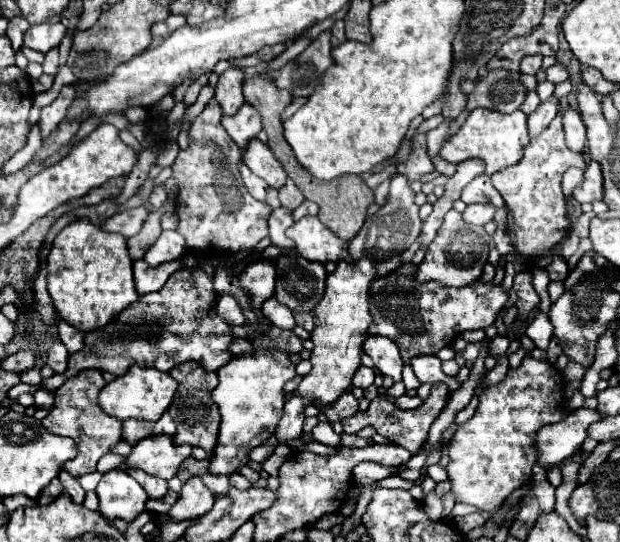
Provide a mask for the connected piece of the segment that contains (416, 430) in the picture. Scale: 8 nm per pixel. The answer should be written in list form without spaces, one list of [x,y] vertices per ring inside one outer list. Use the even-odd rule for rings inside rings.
[[[438,382],[438,384],[432,386],[430,398],[424,400],[422,406],[418,406],[418,408],[414,408],[414,410],[400,410],[394,402],[386,400],[384,396],[378,396],[378,398],[374,398],[374,400],[370,402],[370,408],[368,408],[366,412],[358,412],[354,418],[342,420],[342,426],[344,426],[344,432],[346,432],[346,434],[358,434],[362,428],[372,426],[372,428],[376,428],[378,434],[382,434],[382,436],[394,440],[396,444],[400,444],[402,448],[406,448],[410,454],[416,454],[418,448],[426,442],[428,430],[430,430],[432,422],[438,418],[438,414],[440,414],[442,408],[446,406],[448,394],[450,394],[448,386],[442,384],[442,382]]]

